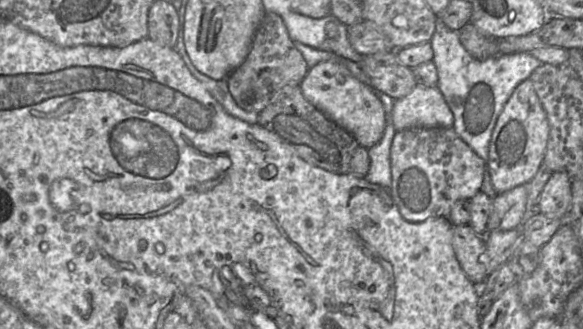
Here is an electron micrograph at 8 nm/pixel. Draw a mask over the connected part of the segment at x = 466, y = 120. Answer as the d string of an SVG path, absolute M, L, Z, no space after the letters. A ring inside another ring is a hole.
M438 17L430 44L433 50L432 61L438 74L437 87L453 113L453 129L487 162L492 131L505 103L514 89L543 63L529 52L499 54L485 60L475 59L462 45L458 31L448 28ZM455 97L461 99L460 105L454 103Z

